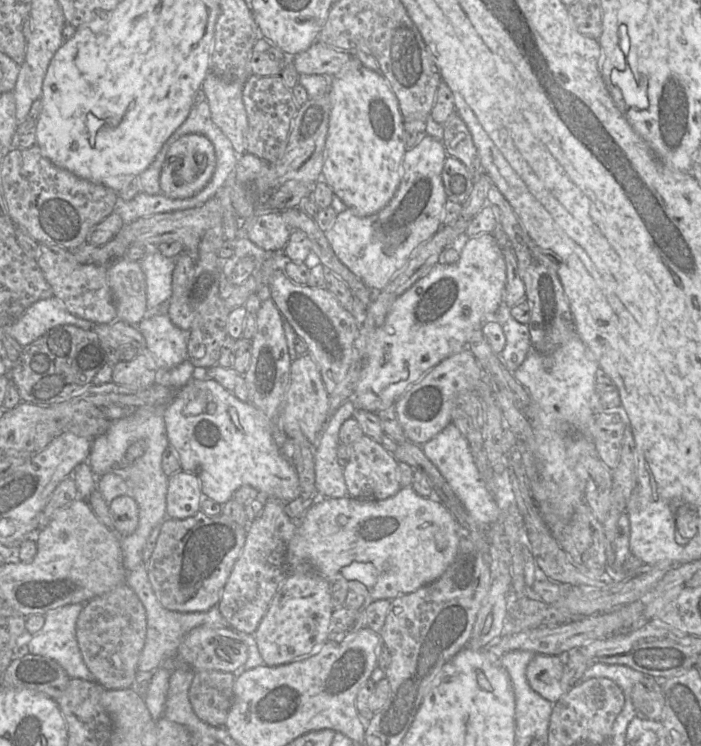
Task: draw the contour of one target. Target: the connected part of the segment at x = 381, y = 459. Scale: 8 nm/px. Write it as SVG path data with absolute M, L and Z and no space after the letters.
M363 435L349 446L349 461L343 469L349 497L365 500L383 500L395 495L402 487L399 483L396 457L380 443Z

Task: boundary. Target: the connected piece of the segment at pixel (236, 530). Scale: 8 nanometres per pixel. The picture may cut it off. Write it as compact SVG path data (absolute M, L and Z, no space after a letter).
M201 510L185 519L165 517L147 564L152 589L163 607L180 612L203 612L217 606L225 583L245 544L247 528L224 515L208 516Z

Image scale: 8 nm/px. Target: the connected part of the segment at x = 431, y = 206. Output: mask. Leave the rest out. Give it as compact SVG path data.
M424 136L411 149L407 149L402 160L402 179L388 205L378 213L358 216L350 208L339 213L334 225L325 232L325 237L336 257L372 292L385 288L391 279L405 266L418 246L430 239L442 226L447 201L442 180L442 170L447 154L441 141Z

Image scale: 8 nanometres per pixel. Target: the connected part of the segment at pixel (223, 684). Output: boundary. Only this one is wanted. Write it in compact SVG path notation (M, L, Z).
M217 670L194 671L189 688L189 701L203 722L223 727L233 701L236 675Z

